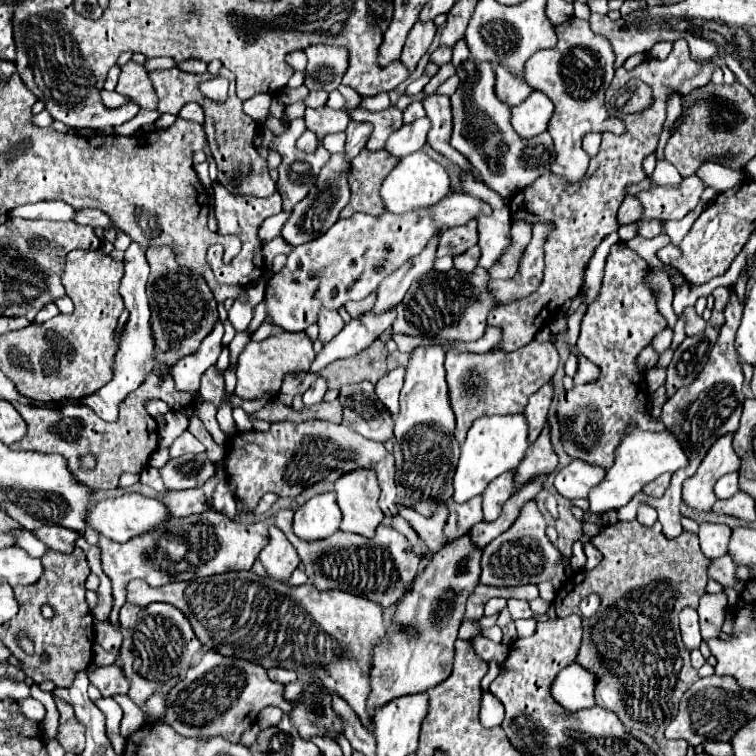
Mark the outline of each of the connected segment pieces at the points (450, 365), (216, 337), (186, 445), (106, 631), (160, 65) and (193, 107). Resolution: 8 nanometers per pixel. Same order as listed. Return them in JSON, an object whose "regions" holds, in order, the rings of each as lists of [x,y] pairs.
{"regions":[[[[530,341],[528,345],[516,351],[492,349],[488,353],[470,353],[470,351],[456,351],[450,349],[446,353],[446,381],[448,381],[448,395],[450,405],[456,415],[456,429],[454,435],[462,443],[470,423],[482,415],[514,415],[522,413],[528,397],[542,387],[542,383],[550,381],[556,373],[560,363],[560,355],[554,343],[538,343]]],[[[218,319],[212,333],[202,341],[202,347],[194,355],[188,355],[186,359],[182,359],[182,363],[178,363],[172,371],[178,389],[194,391],[194,395],[196,395],[194,403],[200,403],[200,399],[198,399],[200,377],[204,375],[204,371],[210,365],[214,365],[218,361],[218,355],[220,355],[220,349],[222,349],[222,337],[224,337],[224,325]]],[[[188,429],[180,437],[176,437],[174,443],[170,445],[170,457],[178,457],[178,455],[184,455],[184,453],[202,453],[205,451],[205,446]]],[[[96,621],[94,623],[94,639],[114,657],[120,655],[120,645],[122,645],[122,635],[120,631],[110,623],[110,621]]],[[[154,57],[154,59],[148,59],[144,67],[146,67],[148,71],[156,71],[156,69],[170,69],[170,67],[174,67],[174,65],[176,65],[176,61],[170,59],[170,57]]],[[[197,103],[186,104],[178,113],[178,117],[184,117],[186,120],[196,121],[202,125],[204,123],[205,115],[203,109]]]]}

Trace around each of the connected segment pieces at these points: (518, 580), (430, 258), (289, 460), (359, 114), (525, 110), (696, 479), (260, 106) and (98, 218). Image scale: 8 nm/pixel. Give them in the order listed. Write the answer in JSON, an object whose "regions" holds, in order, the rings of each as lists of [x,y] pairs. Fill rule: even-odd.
{"regions":[[[[530,501],[522,507],[514,525],[502,535],[498,535],[494,541],[490,541],[488,547],[484,549],[480,583],[492,587],[516,587],[550,581],[558,589],[566,581],[562,559],[564,559],[562,553],[552,545],[552,541],[546,535],[546,523],[542,513],[538,511],[536,503]]],[[[438,229],[438,231],[430,237],[430,241],[426,243],[426,247],[422,249],[420,255],[416,255],[416,257],[410,259],[410,261],[406,261],[398,271],[390,273],[390,275],[380,283],[380,287],[378,287],[378,301],[376,301],[374,309],[372,309],[374,313],[382,313],[382,311],[386,311],[388,307],[398,305],[398,303],[404,299],[404,295],[406,295],[410,283],[432,269],[432,265],[434,265],[434,261],[436,261],[436,247],[438,247],[438,241],[440,241],[442,233],[444,233],[444,231]]],[[[310,419],[304,423],[278,421],[278,423],[272,423],[272,427],[266,433],[262,433],[262,431],[236,433],[234,437],[228,439],[228,451],[224,457],[224,465],[226,465],[226,475],[228,475],[228,487],[234,493],[234,497],[242,503],[244,511],[248,511],[248,513],[252,513],[258,507],[260,497],[268,491],[272,491],[280,497],[296,497],[306,487],[310,487],[322,479],[336,481],[338,475],[344,475],[346,471],[354,471],[354,467],[374,467],[376,469],[378,483],[382,487],[380,507],[386,517],[398,513],[398,509],[396,509],[396,481],[394,481],[394,475],[396,475],[394,455],[388,453],[382,443],[364,439],[362,435],[350,431],[350,427],[346,427],[346,425],[336,425],[336,423],[320,421],[320,419]]],[[[388,107],[388,109],[378,111],[378,113],[372,113],[372,111],[366,111],[366,109],[356,109],[356,111],[350,113],[350,119],[370,121],[374,125],[374,133],[366,143],[366,147],[370,151],[384,149],[388,137],[402,127],[402,111],[398,111],[396,107]]],[[[532,91],[528,99],[512,107],[512,127],[520,137],[534,137],[548,129],[550,117],[554,115],[552,101],[542,91]]],[[[726,433],[724,437],[720,437],[706,453],[698,471],[690,479],[686,479],[684,489],[682,489],[682,499],[690,507],[710,509],[718,501],[718,497],[714,495],[716,481],[722,475],[740,469],[742,459],[732,447],[732,437],[734,433]]],[[[258,93],[258,95],[250,97],[248,101],[244,101],[244,109],[248,111],[248,115],[252,115],[252,119],[258,119],[258,123],[264,123],[268,117],[272,99],[274,97],[270,93]]],[[[78,209],[78,215],[74,219],[76,223],[82,223],[82,225],[92,225],[92,227],[100,227],[100,229],[114,229],[114,231],[120,231],[112,219],[108,215],[104,215],[102,211],[98,209]]]]}

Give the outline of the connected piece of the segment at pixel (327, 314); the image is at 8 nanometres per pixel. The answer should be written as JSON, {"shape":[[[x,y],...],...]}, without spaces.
{"shape":[[[322,307],[320,315],[318,315],[318,325],[320,325],[320,337],[318,339],[322,343],[326,343],[326,341],[334,339],[340,333],[340,329],[344,327],[344,321],[342,321],[342,317],[340,317],[338,311]]]}

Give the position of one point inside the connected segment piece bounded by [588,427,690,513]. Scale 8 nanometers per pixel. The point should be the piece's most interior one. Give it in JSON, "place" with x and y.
{"place":[642,456]}

